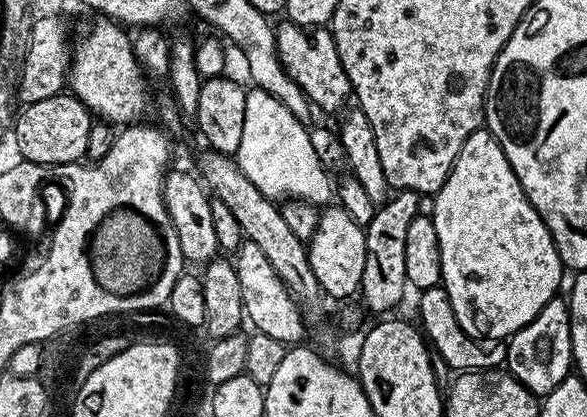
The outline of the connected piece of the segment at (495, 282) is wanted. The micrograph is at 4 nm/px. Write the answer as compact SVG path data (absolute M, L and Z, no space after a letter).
M480 126L465 138L465 146L461 146L451 173L441 190L434 193L433 200L433 219L437 226L437 242L441 246L441 286L449 294L449 302L453 306L453 314L457 314L457 322L461 322L461 330L488 341L502 341L514 336L517 330L533 322L535 315L549 301L556 299L558 292L555 291L563 280L565 269L559 261L551 231L540 218L538 210L527 201L513 166L509 166L509 158L505 158L505 150L501 150L497 138L493 138L486 127Z

